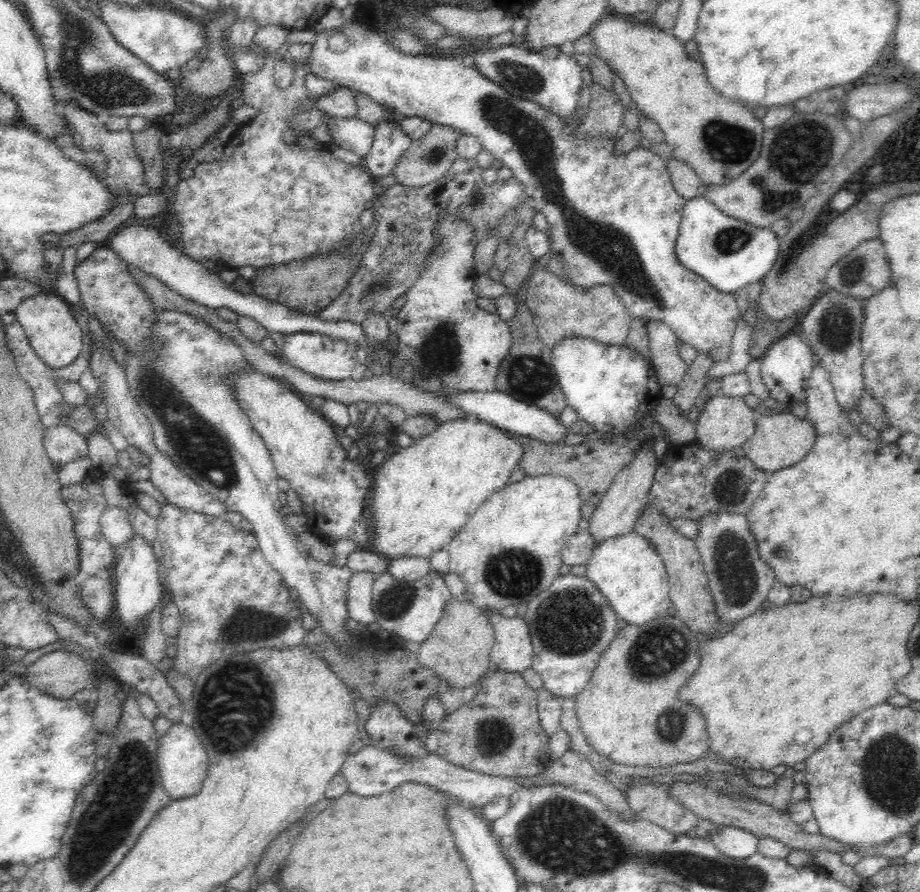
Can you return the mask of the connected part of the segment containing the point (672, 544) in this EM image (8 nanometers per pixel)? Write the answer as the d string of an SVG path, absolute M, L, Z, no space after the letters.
M646 504L640 512L640 516L634 522L633 530L636 535L646 538L654 547L656 553L660 555L664 568L667 572L667 579L670 587L671 606L691 631L704 632L704 634L714 634L719 636L720 625L718 625L718 615L714 613L714 601L710 593L706 571L701 561L700 553L696 547L696 542L686 538L678 532L672 525L671 519L661 513L661 510L651 508Z

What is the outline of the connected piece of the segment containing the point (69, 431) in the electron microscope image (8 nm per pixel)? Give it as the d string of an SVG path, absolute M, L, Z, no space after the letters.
M64 423L44 431L43 445L54 465L62 466L88 454L86 439Z

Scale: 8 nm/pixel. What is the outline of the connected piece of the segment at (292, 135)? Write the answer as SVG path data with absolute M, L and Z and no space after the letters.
M268 25L259 28L253 38L253 48L256 52L259 52L260 56L263 56L263 66L254 71L244 73L240 75L239 80L239 94L236 98L235 104L250 106L256 110L256 115L248 122L240 125L238 130L232 134L230 140L227 140L224 144L223 153L220 159L215 159L211 162L198 163L195 168L193 168L193 175L186 179L180 180L176 184L174 189L174 198L170 202L169 214L172 223L178 223L178 246L182 249L188 257L196 261L204 261L205 259L210 259L212 261L219 262L222 267L227 268L242 268L242 266L252 266L254 269L270 267L270 266L280 266L280 264L288 264L289 262L296 260L308 260L308 258L320 258L320 256L343 256L344 258L352 258L352 256L363 256L365 250L369 247L371 239L365 236L365 227L360 223L360 214L365 209L364 204L368 201L373 201L376 198L374 193L375 179L369 173L368 169L365 167L353 166L350 163L345 163L342 159L335 158L332 155L332 150L330 145L323 143L322 141L315 138L311 131L300 130L299 128L292 128L289 124L289 120L295 117L298 113L302 111L307 111L302 108L306 104L313 108L315 98L312 97L307 91L305 85L305 76L308 74L308 62L312 58L312 45L304 43L294 43L294 58L291 60L296 60L294 64L294 74L293 80L290 82L288 88L280 88L275 83L275 66L278 61L278 55L283 53L286 49L285 40L289 34L289 29L284 28L280 25Z

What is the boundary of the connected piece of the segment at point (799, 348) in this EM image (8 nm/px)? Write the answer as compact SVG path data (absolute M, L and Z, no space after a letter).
M787 334L774 344L759 358L761 360L761 376L770 399L784 404L788 408L806 402L808 398L809 378L816 358L812 355L811 346L800 334Z

